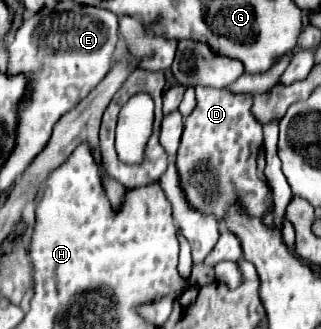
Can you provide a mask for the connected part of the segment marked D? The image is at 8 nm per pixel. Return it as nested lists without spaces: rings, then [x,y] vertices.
[[[196,86],[196,108],[184,122],[184,134],[176,156],[176,168],[180,174],[180,188],[184,192],[184,198],[188,204],[202,212],[204,216],[214,216],[216,220],[222,220],[226,214],[226,196],[232,200],[238,200],[244,214],[260,218],[264,216],[264,210],[272,208],[272,196],[270,186],[266,184],[264,176],[264,140],[262,140],[262,126],[252,118],[252,112],[248,112],[248,102],[240,98],[240,94],[230,92],[228,88],[212,90],[206,86]]]

